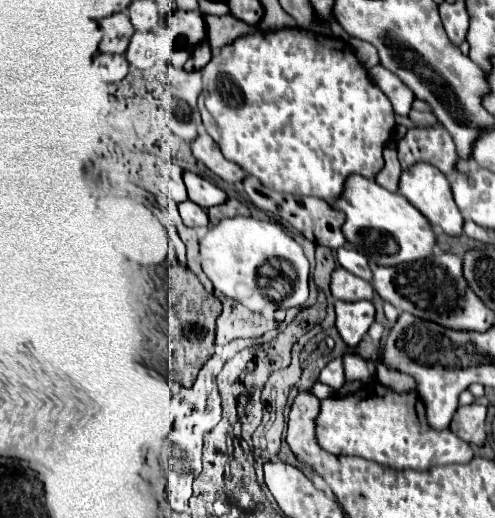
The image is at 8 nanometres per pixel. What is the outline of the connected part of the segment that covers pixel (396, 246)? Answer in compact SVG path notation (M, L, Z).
M350 174L346 178L344 184L344 192L340 198L336 198L334 202L328 202L334 210L344 212L346 220L342 224L342 234L346 238L346 242L350 246L354 246L354 250L358 250L360 254L364 254L368 258L368 262L378 264L378 266L398 266L402 262L412 262L412 260L420 260L432 254L432 248L436 244L432 226L428 226L428 220L398 192L388 192L386 188L382 188L380 184L376 184L374 180L368 180L360 174Z

